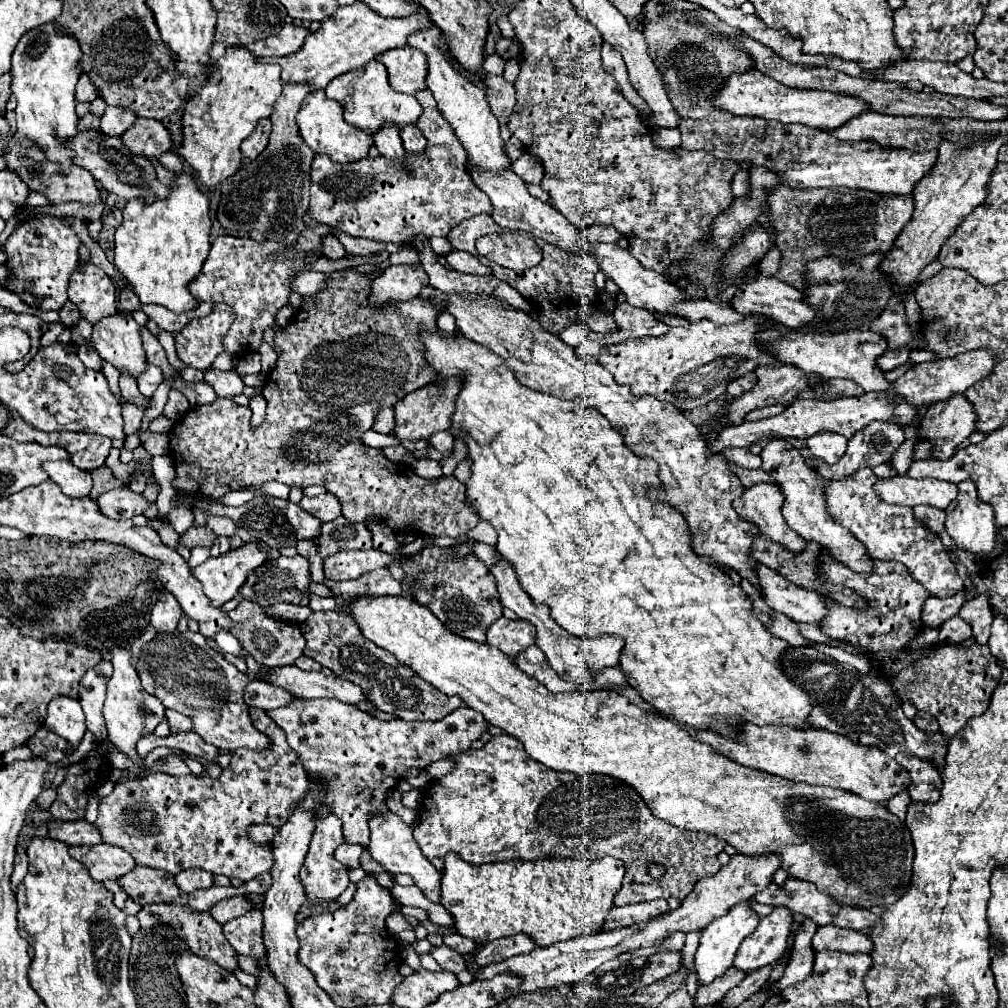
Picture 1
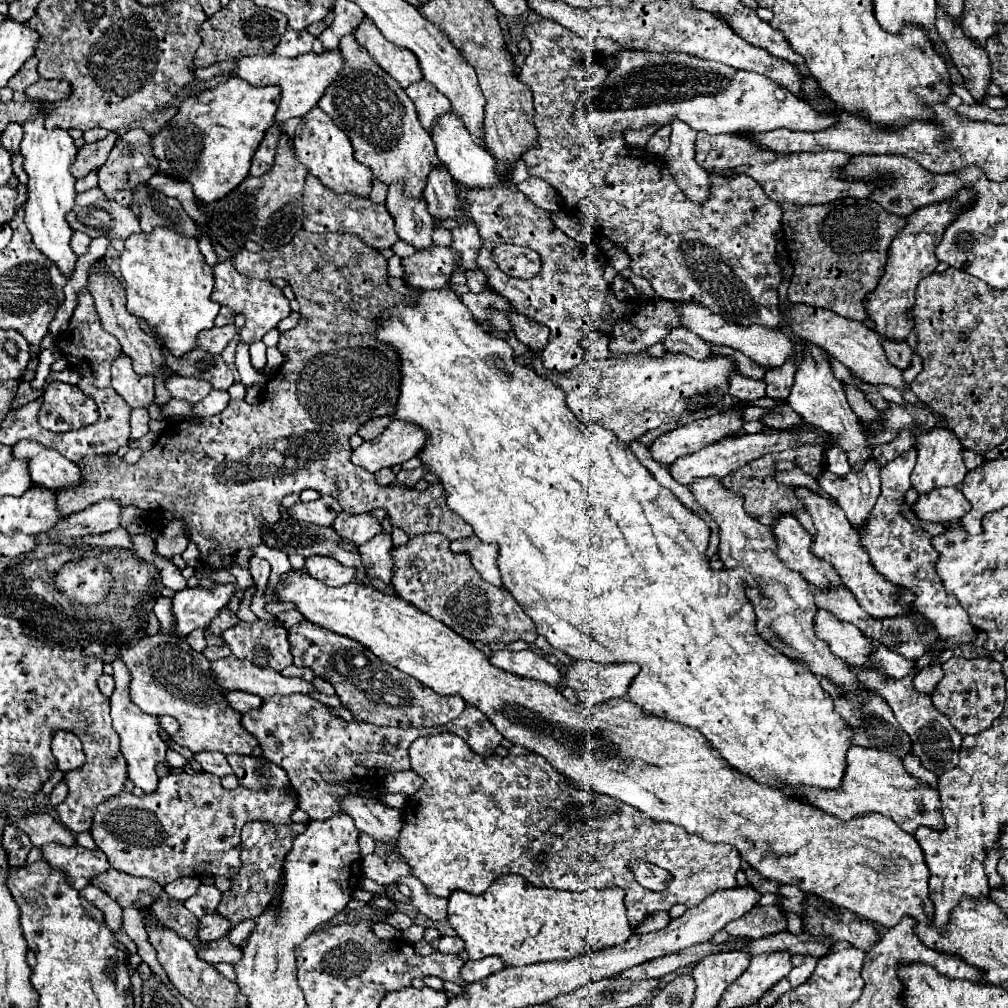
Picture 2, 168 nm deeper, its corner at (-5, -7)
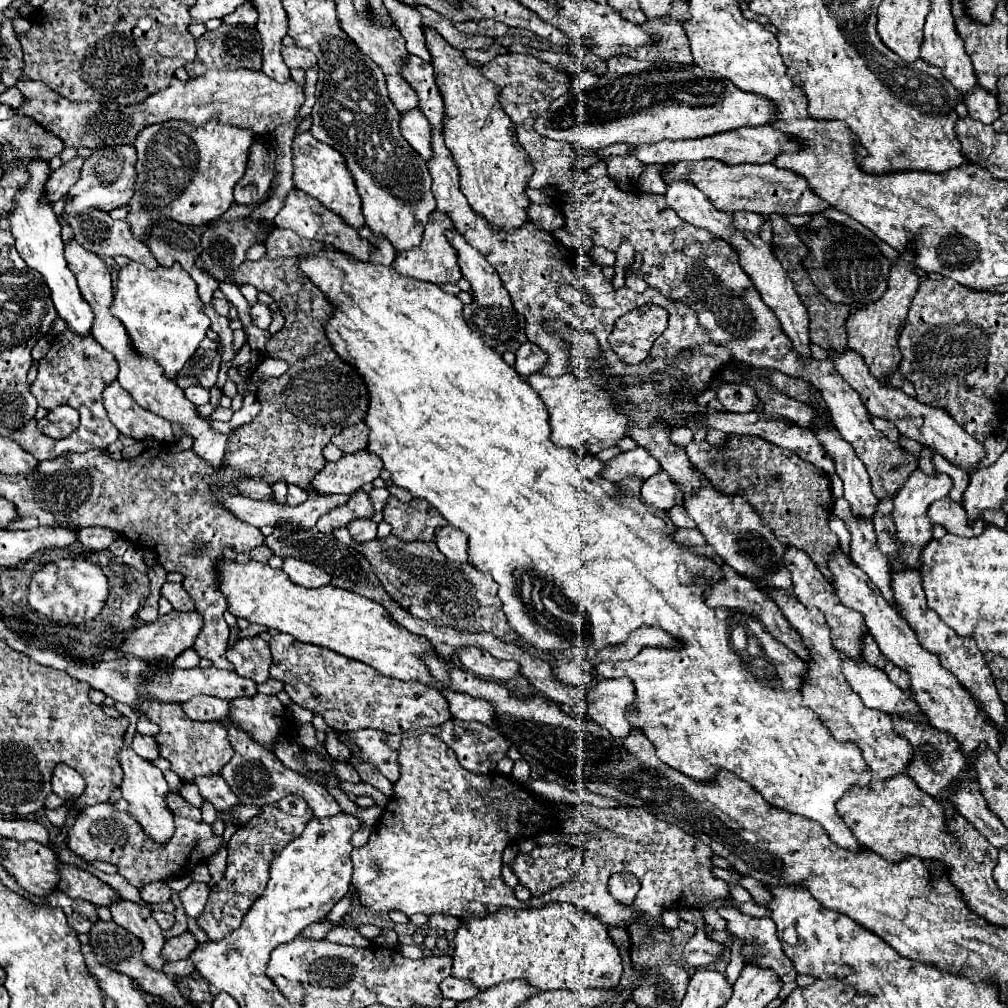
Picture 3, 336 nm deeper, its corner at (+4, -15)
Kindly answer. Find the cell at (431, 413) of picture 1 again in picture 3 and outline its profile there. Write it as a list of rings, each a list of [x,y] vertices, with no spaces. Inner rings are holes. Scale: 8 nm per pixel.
[[[367,448],[345,454],[337,462],[329,462],[319,476],[313,478],[313,488],[319,494],[353,494],[363,484],[373,482],[383,470],[383,462]]]

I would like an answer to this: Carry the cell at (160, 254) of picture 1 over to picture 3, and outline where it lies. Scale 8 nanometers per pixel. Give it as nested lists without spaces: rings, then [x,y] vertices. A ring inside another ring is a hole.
[[[129,262],[119,270],[113,314],[127,328],[133,346],[143,356],[155,358],[167,378],[175,378],[179,368],[183,368],[207,336],[209,318],[203,314],[203,306],[195,280],[181,268],[181,264],[169,268],[159,264],[155,270],[149,270],[143,264]]]

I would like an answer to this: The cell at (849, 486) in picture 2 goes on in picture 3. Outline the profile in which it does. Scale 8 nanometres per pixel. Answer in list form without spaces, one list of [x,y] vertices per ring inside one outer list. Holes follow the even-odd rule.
[[[845,498],[833,500],[833,514],[839,516],[851,532],[851,560],[875,582],[883,598],[887,598],[887,602],[895,606],[895,602],[891,600],[891,584],[887,584],[887,560],[883,560],[881,552],[875,548],[875,532],[871,520],[855,516]]]

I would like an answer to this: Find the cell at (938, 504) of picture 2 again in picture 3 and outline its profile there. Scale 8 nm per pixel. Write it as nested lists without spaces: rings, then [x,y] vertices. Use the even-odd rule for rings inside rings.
[[[943,498],[943,500],[935,500],[929,510],[927,510],[927,516],[933,524],[941,524],[945,526],[947,532],[955,534],[955,536],[965,536],[965,538],[971,538],[971,536],[979,536],[985,528],[985,522],[983,520],[975,520],[971,522],[967,518],[967,512],[963,512],[963,506],[953,502],[951,498]]]

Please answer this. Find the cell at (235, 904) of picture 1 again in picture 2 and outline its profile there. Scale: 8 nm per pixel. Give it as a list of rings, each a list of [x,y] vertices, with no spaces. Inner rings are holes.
[[[208,914],[208,916],[202,916],[196,938],[200,938],[200,942],[212,942],[212,940],[218,940],[218,938],[226,936],[228,930],[230,930],[228,920],[224,920],[218,914]]]

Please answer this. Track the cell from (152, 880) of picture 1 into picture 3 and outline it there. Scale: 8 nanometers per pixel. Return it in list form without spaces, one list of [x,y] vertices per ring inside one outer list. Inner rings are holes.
[[[61,864],[59,868],[63,870],[63,880],[59,882],[59,890],[65,892],[67,896],[81,898],[93,902],[95,906],[105,906],[105,908],[121,902],[121,894],[109,884],[101,882],[91,872],[71,864]]]

